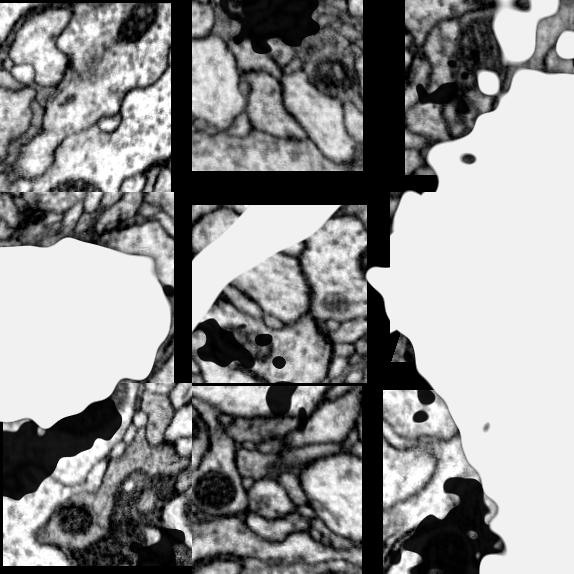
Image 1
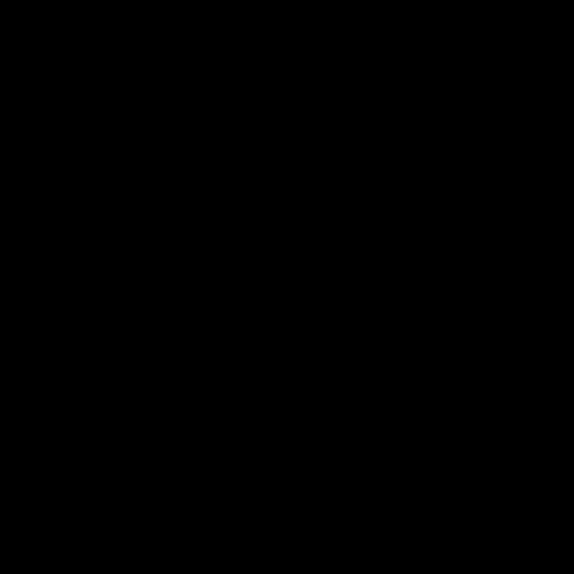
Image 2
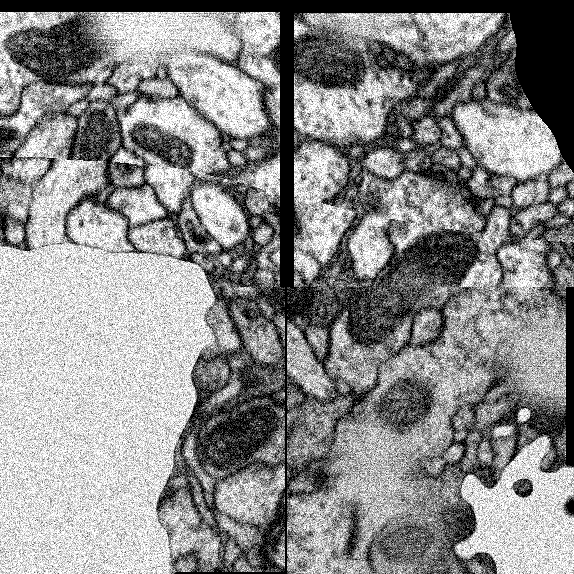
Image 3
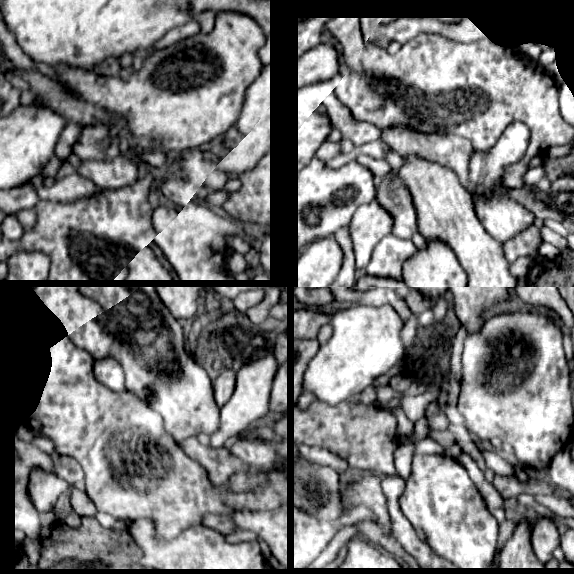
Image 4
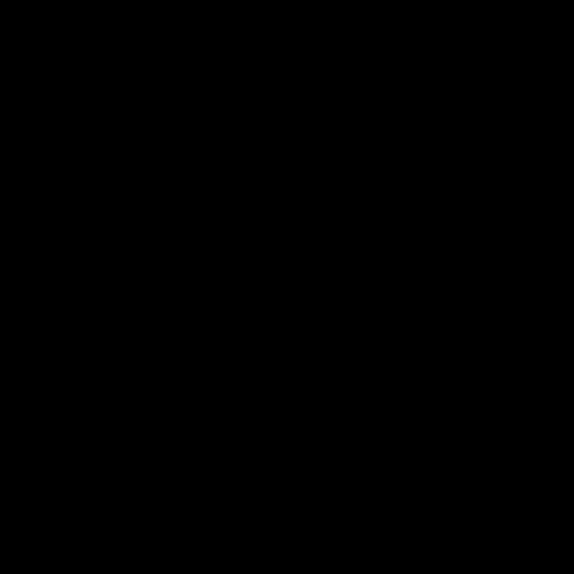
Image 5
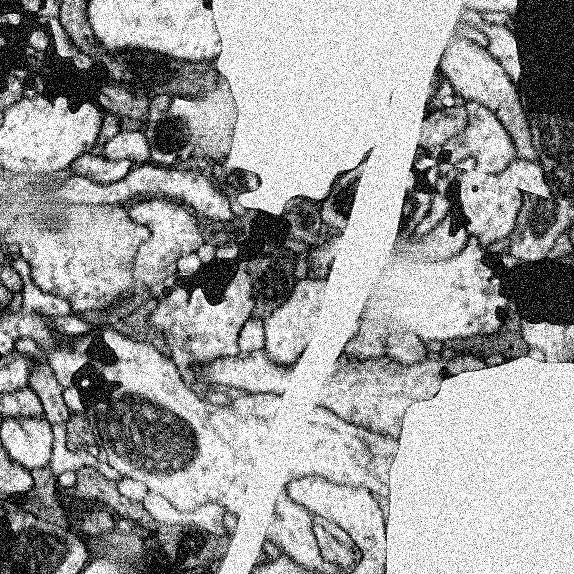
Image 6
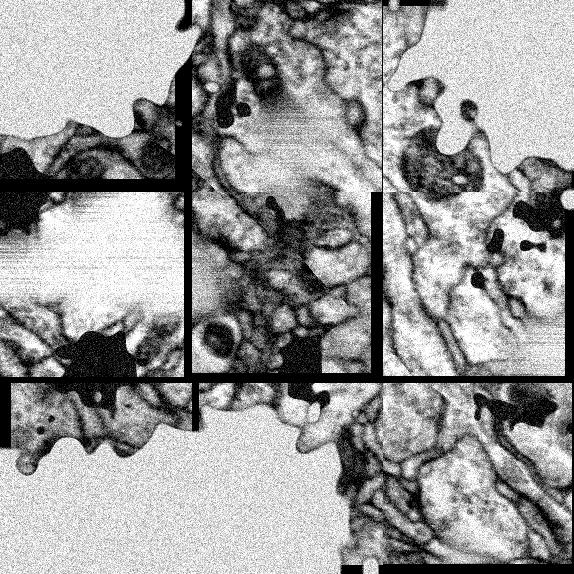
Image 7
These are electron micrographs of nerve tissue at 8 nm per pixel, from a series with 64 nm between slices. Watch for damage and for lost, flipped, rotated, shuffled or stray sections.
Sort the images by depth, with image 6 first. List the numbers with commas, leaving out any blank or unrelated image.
6, 1, 7, 4, 3

